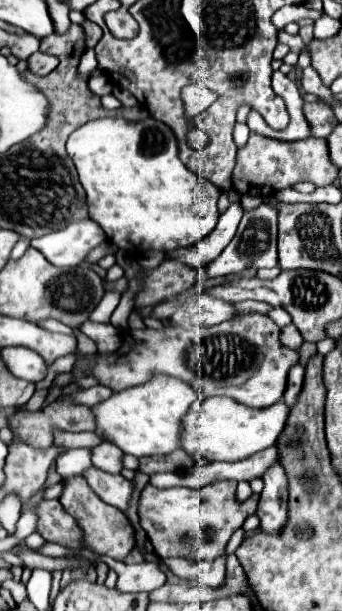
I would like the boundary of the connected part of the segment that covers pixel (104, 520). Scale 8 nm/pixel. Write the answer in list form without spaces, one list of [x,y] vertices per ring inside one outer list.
[[[75,476],[75,478],[67,478],[65,480],[65,490],[59,498],[59,502],[63,504],[65,512],[71,514],[77,520],[77,526],[83,532],[83,544],[89,550],[95,550],[97,554],[105,554],[113,560],[123,562],[129,552],[135,548],[135,528],[131,526],[129,518],[125,516],[125,512],[121,512],[115,506],[105,504],[85,482],[83,476]]]

